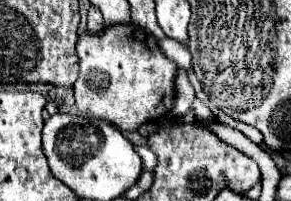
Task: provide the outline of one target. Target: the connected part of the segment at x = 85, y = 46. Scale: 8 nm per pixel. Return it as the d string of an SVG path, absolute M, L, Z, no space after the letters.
M130 23L130 25L106 27L98 35L84 33L82 37L78 37L76 51L80 57L80 73L78 79L74 81L74 97L76 97L76 107L82 113L100 117L118 127L120 131L136 131L136 127L140 127L142 123L164 119L172 111L174 75L178 65L174 65L174 61L164 57L164 53L158 49L156 39L144 29Z

